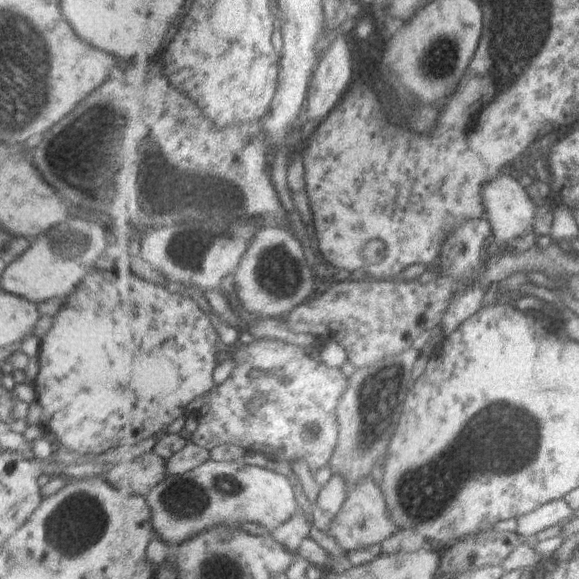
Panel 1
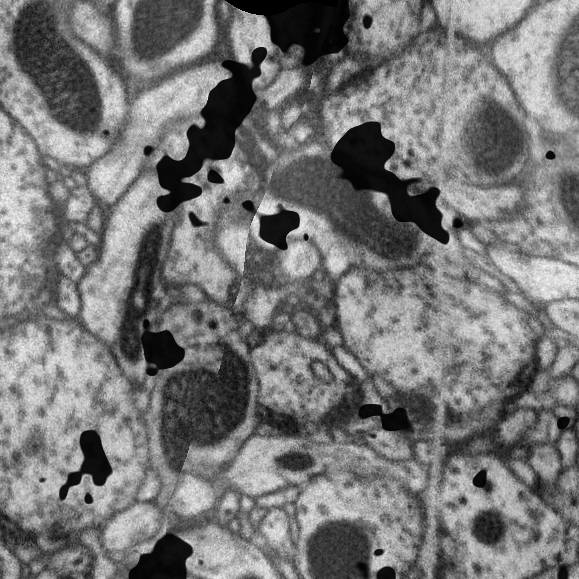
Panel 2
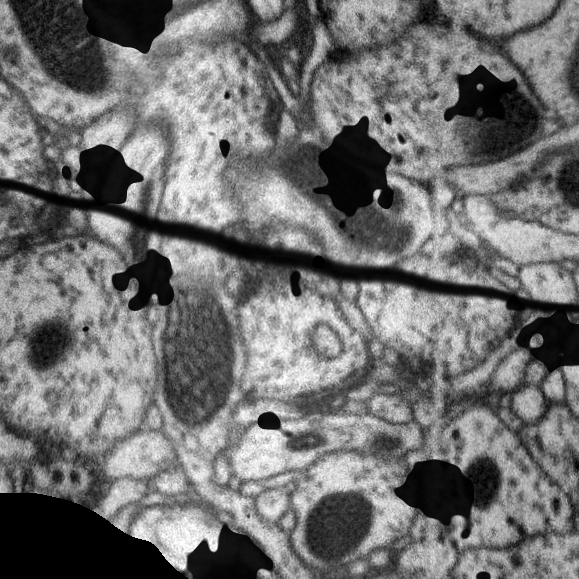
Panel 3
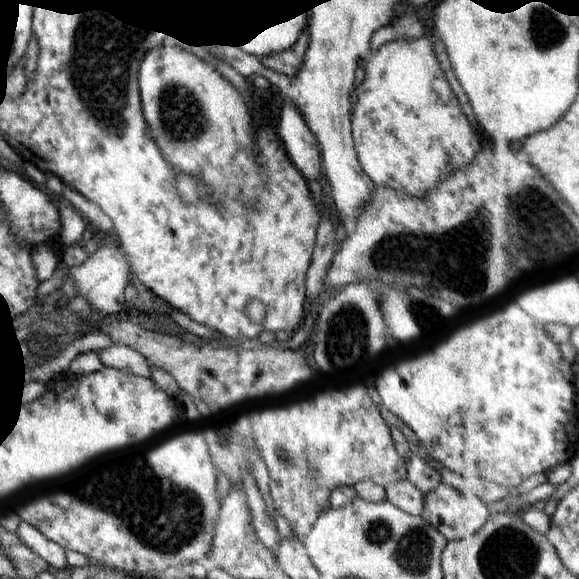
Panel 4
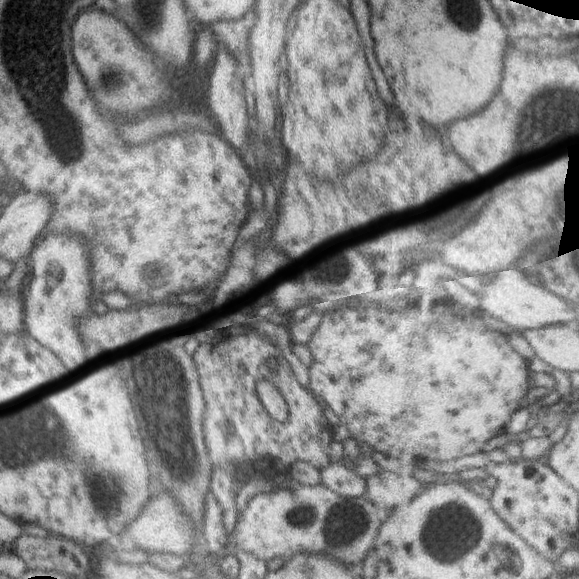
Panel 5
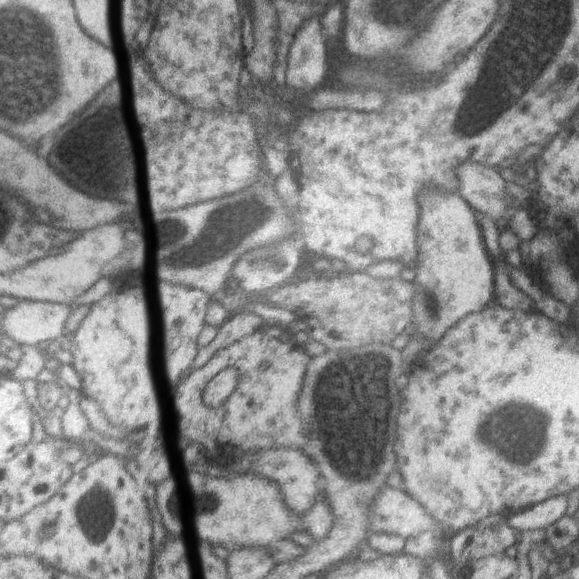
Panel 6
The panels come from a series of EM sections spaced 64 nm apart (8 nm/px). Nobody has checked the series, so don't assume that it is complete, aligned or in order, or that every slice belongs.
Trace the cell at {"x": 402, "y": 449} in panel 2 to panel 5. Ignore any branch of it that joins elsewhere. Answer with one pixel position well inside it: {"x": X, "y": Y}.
{"x": 339, "y": 478}

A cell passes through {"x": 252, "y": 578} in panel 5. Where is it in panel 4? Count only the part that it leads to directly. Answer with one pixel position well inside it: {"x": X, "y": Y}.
{"x": 291, "y": 555}

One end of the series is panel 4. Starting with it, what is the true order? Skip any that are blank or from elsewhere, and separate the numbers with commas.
4, 1, 5, 6, 3, 2

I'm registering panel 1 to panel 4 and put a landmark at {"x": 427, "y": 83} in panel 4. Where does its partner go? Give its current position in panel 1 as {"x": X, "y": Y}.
{"x": 213, "y": 15}

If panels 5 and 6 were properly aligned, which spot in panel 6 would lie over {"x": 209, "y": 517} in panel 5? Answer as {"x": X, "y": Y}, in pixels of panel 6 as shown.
{"x": 330, "y": 503}

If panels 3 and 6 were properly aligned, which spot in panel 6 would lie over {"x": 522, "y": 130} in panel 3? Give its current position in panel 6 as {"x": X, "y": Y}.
{"x": 71, "y": 152}

